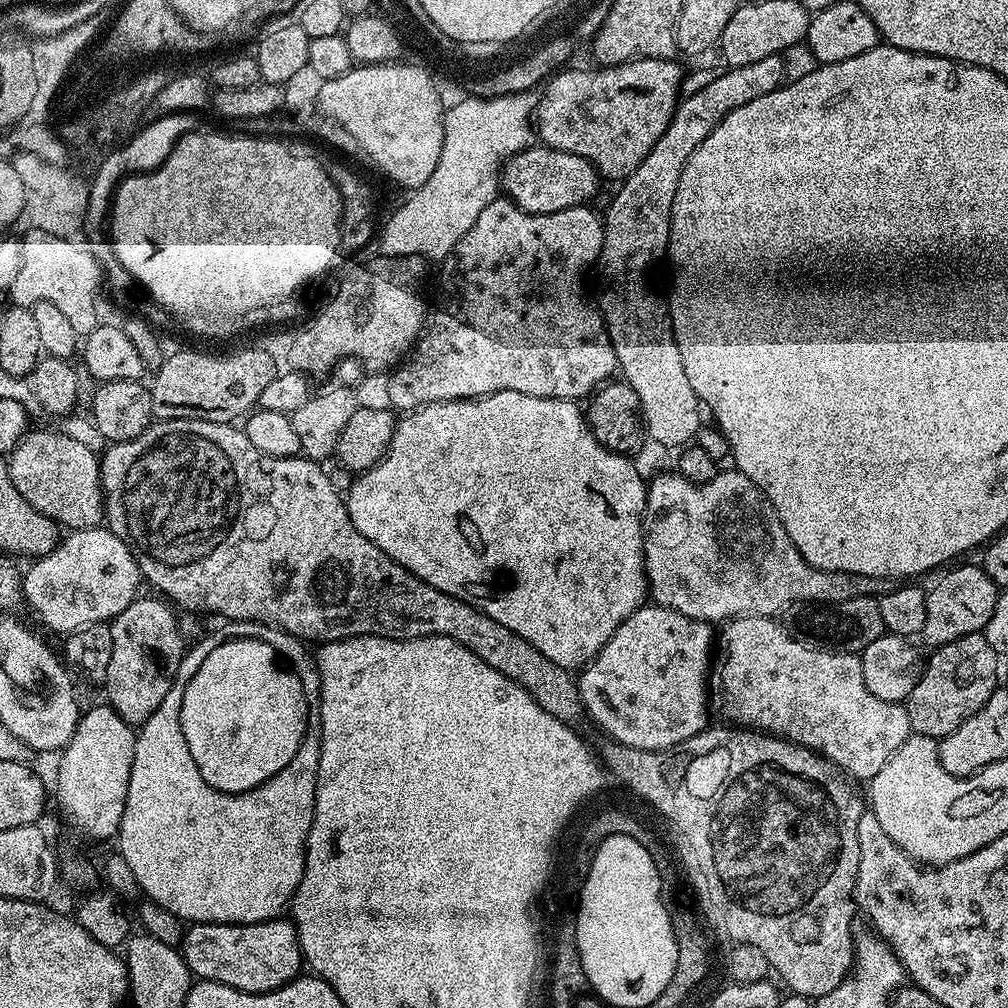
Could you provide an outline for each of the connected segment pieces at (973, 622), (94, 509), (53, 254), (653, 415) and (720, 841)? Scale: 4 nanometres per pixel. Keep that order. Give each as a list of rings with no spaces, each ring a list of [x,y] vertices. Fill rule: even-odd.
[[[960,564],[949,567],[944,577],[926,592],[926,626],[922,640],[931,646],[954,642],[966,634],[983,632],[990,614],[994,614],[994,602],[998,602],[998,585],[985,574],[983,567],[976,564]],[[949,571],[949,572],[948,572]],[[948,572],[948,573],[947,573]]]
[[[29,431],[7,457],[14,490],[42,515],[68,530],[97,527],[105,519],[98,456],[60,431]]]
[[[29,231],[28,237],[22,240],[22,262],[15,275],[14,282],[9,286],[7,295],[12,296],[11,303],[17,308],[31,308],[38,302],[51,302],[62,310],[62,315],[74,325],[77,337],[89,336],[98,323],[96,317],[96,295],[102,292],[102,273],[93,249],[83,248],[75,239],[63,240],[60,237],[45,236],[43,232]]]
[[[783,55],[771,56],[770,58],[761,58],[759,62],[750,62],[750,66],[738,66],[737,68],[728,68],[724,70],[721,76],[716,76],[713,80],[708,80],[701,86],[697,92],[692,92],[683,97],[676,106],[676,113],[672,115],[670,126],[666,126],[666,134],[662,134],[662,138],[658,138],[658,142],[654,142],[654,150],[650,150],[650,154],[646,154],[646,158],[642,158],[642,166],[638,166],[638,170],[634,170],[634,174],[630,174],[619,185],[620,188],[616,192],[616,197],[608,204],[608,213],[603,213],[604,221],[604,241],[602,242],[602,250],[600,251],[600,259],[598,261],[598,272],[600,268],[600,300],[598,296],[598,307],[600,313],[604,316],[604,325],[608,331],[610,342],[614,346],[614,354],[618,365],[619,375],[622,377],[623,383],[629,384],[634,390],[634,394],[638,394],[638,402],[642,406],[642,414],[644,415],[644,431],[647,438],[662,445],[673,449],[680,450],[685,446],[691,445],[692,440],[696,436],[696,431],[700,428],[700,412],[702,416],[702,405],[700,397],[694,394],[694,386],[690,386],[690,378],[686,378],[686,369],[682,367],[682,354],[678,354],[678,342],[674,338],[674,330],[672,329],[672,315],[668,312],[668,306],[663,295],[660,296],[652,289],[652,280],[648,275],[652,272],[652,267],[659,260],[665,259],[668,250],[668,239],[670,238],[670,218],[672,217],[672,207],[674,206],[674,194],[678,190],[678,178],[682,178],[682,170],[686,170],[686,162],[690,158],[690,154],[694,154],[694,150],[698,150],[698,146],[702,146],[702,142],[710,134],[710,130],[714,130],[714,126],[718,126],[718,122],[722,122],[722,118],[726,118],[726,114],[730,114],[730,110],[738,110],[738,106],[746,106],[746,102],[754,102],[754,98],[762,98],[762,94],[770,94],[774,89],[779,88],[785,83],[784,76],[784,59]]]
[[[709,726],[699,736],[691,736],[686,742],[676,744],[673,748],[663,748],[657,752],[627,748],[625,744],[608,742],[604,748],[602,764],[609,773],[613,772],[632,792],[637,792],[647,807],[659,805],[664,812],[672,816],[680,829],[688,836],[692,844],[693,876],[699,883],[698,894],[703,899],[704,907],[709,907],[718,914],[718,918],[725,923],[725,927],[740,940],[747,940],[762,950],[769,969],[780,975],[779,983],[788,987],[789,993],[809,998],[819,998],[830,994],[849,975],[854,963],[854,931],[852,932],[852,919],[858,916],[856,906],[856,875],[860,861],[860,843],[858,842],[858,822],[866,811],[866,800],[860,797],[857,785],[850,779],[848,773],[843,772],[837,764],[829,762],[825,756],[794,744],[791,740],[782,740],[778,736],[765,734],[759,730],[745,730],[740,726],[724,726],[728,728],[715,728]]]

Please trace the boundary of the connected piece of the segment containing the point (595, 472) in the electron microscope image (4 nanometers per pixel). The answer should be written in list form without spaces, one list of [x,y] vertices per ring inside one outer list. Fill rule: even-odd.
[[[502,390],[489,396],[477,396],[475,400],[424,404],[397,419],[394,438],[384,457],[367,472],[359,473],[346,492],[350,522],[354,522],[358,534],[370,538],[378,550],[401,564],[407,572],[413,572],[422,582],[442,590],[442,594],[450,594],[474,606],[482,614],[494,618],[494,622],[502,622],[506,630],[518,634],[518,638],[526,638],[534,650],[542,650],[550,662],[569,670],[579,670],[590,663],[614,630],[618,630],[630,614],[645,607],[649,595],[648,576],[644,572],[644,507],[648,501],[648,485],[635,468],[637,465],[625,453],[611,452],[597,442],[592,425],[582,410],[580,413],[580,407],[575,400],[538,398],[518,394],[518,390]]]

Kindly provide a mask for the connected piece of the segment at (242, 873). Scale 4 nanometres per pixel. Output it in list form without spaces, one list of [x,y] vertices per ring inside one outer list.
[[[189,647],[185,651],[182,662],[176,671],[176,681],[170,686],[170,694],[166,694],[162,706],[158,706],[158,710],[154,710],[154,714],[150,714],[147,722],[139,725],[136,732],[134,766],[130,766],[130,786],[126,790],[126,806],[118,833],[118,841],[120,840],[118,854],[126,862],[126,866],[130,866],[130,870],[134,870],[134,878],[138,882],[141,893],[189,925],[257,924],[258,922],[275,920],[283,913],[280,912],[283,908],[285,911],[291,905],[292,896],[298,890],[298,882],[302,882],[304,852],[308,848],[308,835],[316,809],[316,775],[320,761],[320,728],[308,728],[308,740],[304,740],[304,748],[300,748],[300,752],[296,752],[296,760],[292,760],[292,764],[286,764],[282,770],[278,770],[278,774],[274,774],[274,778],[262,782],[262,786],[245,792],[214,790],[214,786],[210,786],[210,782],[206,782],[206,778],[202,778],[202,774],[198,774],[198,766],[194,766],[194,754],[190,754],[190,750],[186,746],[186,734],[182,734],[182,722],[180,721],[180,707],[182,706],[182,698],[186,695],[187,683],[190,682],[190,678],[194,678],[201,659],[201,649],[199,651]]]

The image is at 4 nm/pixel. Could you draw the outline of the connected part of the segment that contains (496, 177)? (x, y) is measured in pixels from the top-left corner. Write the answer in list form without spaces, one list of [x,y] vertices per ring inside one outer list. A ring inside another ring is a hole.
[[[535,91],[519,92],[518,94],[495,94],[496,96],[488,96],[483,100],[483,95],[469,95],[466,100],[460,100],[456,105],[449,107],[444,113],[444,137],[442,138],[442,154],[438,158],[438,166],[434,166],[434,174],[430,174],[430,178],[422,186],[411,189],[408,201],[389,218],[384,224],[384,233],[379,233],[378,244],[380,240],[379,251],[385,256],[422,256],[432,262],[443,261],[444,257],[451,253],[456,243],[466,234],[466,230],[470,230],[474,226],[474,222],[478,218],[478,214],[482,214],[482,210],[486,210],[486,206],[490,206],[490,202],[497,199],[498,193],[502,188],[502,169],[508,163],[511,156],[517,156],[523,148],[529,147],[534,140],[534,113],[536,110],[536,101],[538,99]]]

